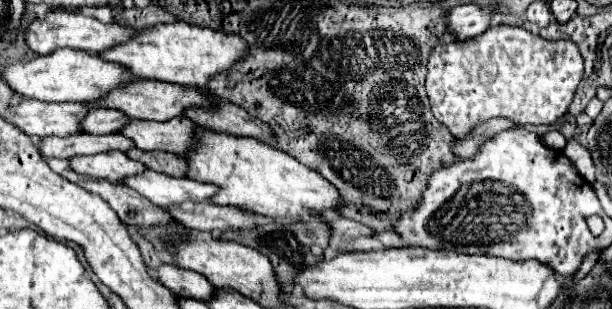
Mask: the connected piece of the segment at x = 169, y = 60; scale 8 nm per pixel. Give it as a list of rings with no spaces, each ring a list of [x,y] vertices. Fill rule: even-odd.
[[[174,22],[174,24],[158,24],[154,28],[148,28],[144,30],[144,36],[136,36],[132,44],[122,44],[120,48],[112,48],[112,52],[104,52],[104,54],[100,52],[100,56],[104,56],[104,60],[112,60],[132,68],[132,76],[138,78],[206,88],[216,74],[230,70],[248,52],[250,52],[250,44],[236,32]]]

